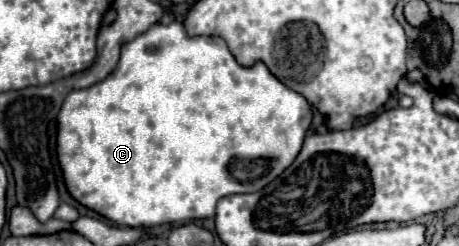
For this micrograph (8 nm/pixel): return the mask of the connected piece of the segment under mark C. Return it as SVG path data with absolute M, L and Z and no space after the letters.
M173 21L169 25L153 25L145 33L137 35L133 41L125 43L121 49L119 65L109 77L105 77L97 85L69 93L57 117L59 121L57 153L59 153L59 163L65 175L67 189L81 205L97 211L99 215L107 217L109 221L117 225L151 229L151 227L165 225L165 223L185 223L185 221L195 221L195 219L209 219L215 215L215 205L221 197L227 197L233 193L261 191L269 181L277 179L295 161L295 157L301 151L305 133L311 125L311 119L313 119L313 111L307 99L299 95L297 91L285 87L267 69L265 63L255 61L251 67L243 67L235 61L227 43L221 37L189 37L185 33L185 27Z

